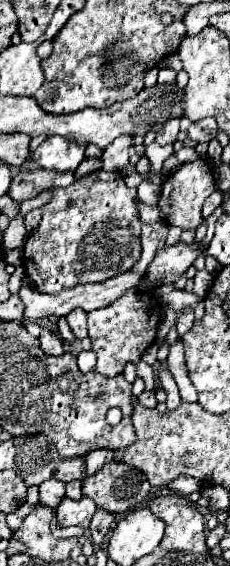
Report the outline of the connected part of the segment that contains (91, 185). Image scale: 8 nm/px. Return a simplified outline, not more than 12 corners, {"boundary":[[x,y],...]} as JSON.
{"boundary":[[98,170],[52,188],[24,244],[42,294],[128,272],[136,188]]}

